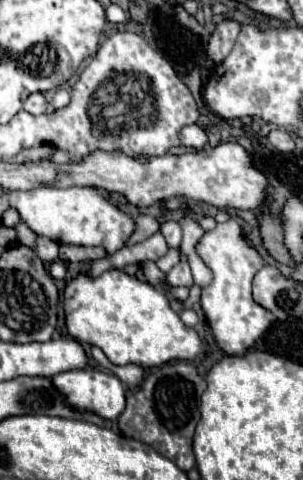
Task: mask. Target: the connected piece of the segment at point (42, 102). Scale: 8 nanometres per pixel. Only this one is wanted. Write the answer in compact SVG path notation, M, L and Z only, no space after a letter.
M32 93L32 95L24 101L24 109L26 109L28 113L32 113L32 115L40 115L40 113L44 113L44 111L48 109L48 103L46 103L46 99L44 99L42 93Z

